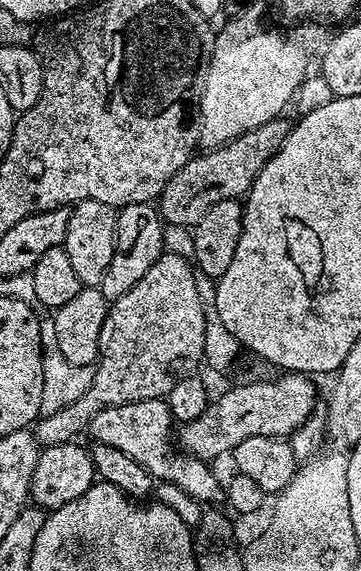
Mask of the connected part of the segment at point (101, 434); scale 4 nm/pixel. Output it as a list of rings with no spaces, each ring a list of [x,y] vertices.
[[[164,399],[134,401],[126,405],[110,405],[92,419],[91,438],[102,445],[112,445],[126,453],[160,483],[178,485],[182,493],[194,497],[202,505],[216,505],[222,499],[222,483],[216,480],[209,464],[193,455],[181,454],[174,446],[174,420]]]

